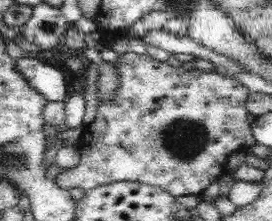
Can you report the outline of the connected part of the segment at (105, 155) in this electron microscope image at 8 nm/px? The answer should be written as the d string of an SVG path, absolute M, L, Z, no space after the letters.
M127 51L122 55L119 55L117 61L114 62L120 73L120 86L116 91L116 96L112 99L112 102L99 102L97 109L97 115L93 121L84 127L84 132L77 148L80 149L81 157L76 167L72 169L64 170L59 173L54 179L57 185L61 189L71 189L71 187L79 187L79 189L93 189L100 185L107 183L121 182L121 181L133 181L141 182L153 187L160 187L167 191L174 197L179 195L196 195L199 196L209 185L215 182L218 178L221 178L225 173L228 156L233 152L246 151L248 152L250 147L253 147L256 143L256 139L250 130L251 114L247 111L246 101L249 90L243 86L239 81L230 78L228 75L221 76L217 72L200 71L195 68L191 71L185 71L182 66L174 67L167 64L165 61L157 61L149 55L136 54L131 51Z

